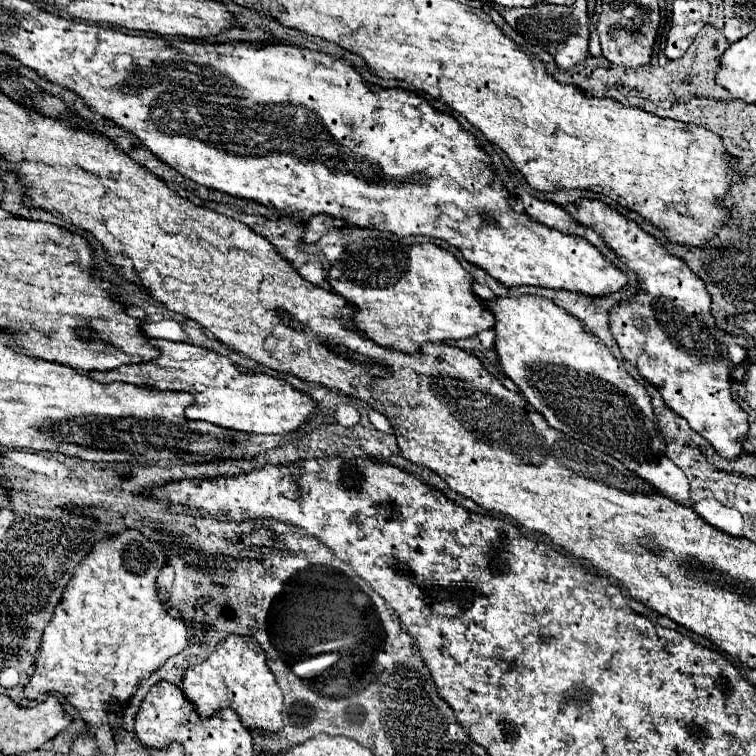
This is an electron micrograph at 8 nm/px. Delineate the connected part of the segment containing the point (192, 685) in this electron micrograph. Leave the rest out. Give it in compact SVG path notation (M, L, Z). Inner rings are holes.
M227 636L203 664L191 666L183 672L181 690L185 698L195 704L201 718L209 718L213 716L213 712L231 708L239 716L241 724L245 724L245 728L249 730L279 734L279 730L283 728L283 692L265 662L263 648L249 636Z

